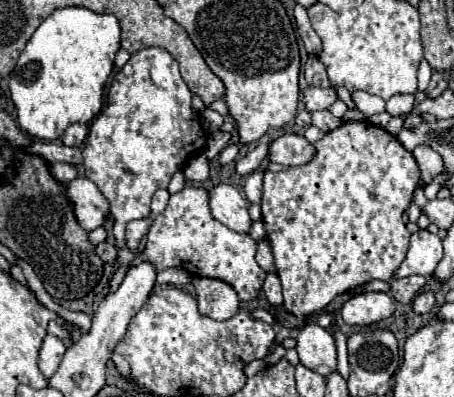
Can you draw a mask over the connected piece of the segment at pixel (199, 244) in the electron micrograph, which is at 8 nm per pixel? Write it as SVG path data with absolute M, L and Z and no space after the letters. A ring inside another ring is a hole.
M184 187L180 193L174 193L170 197L166 211L162 211L160 217L154 219L144 251L130 265L148 259L156 265L158 271L166 267L186 267L194 275L216 277L230 283L242 301L250 301L258 295L266 277L266 271L262 271L254 259L256 247L258 243L248 233L230 231L210 215L206 189Z

